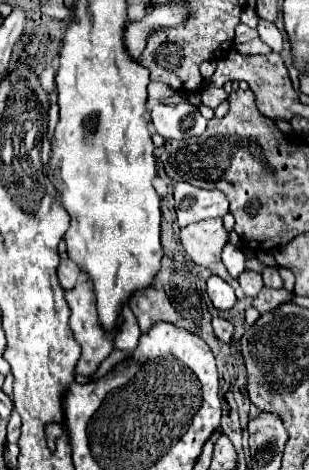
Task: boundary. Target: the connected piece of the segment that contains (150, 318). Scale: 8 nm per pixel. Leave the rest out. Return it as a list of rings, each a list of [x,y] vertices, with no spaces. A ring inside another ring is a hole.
[[[149,287],[147,291],[135,293],[129,301],[129,307],[133,309],[143,333],[149,331],[159,321],[175,323],[179,317],[177,311],[173,309],[169,297],[165,295],[165,291],[155,289],[155,287]]]

